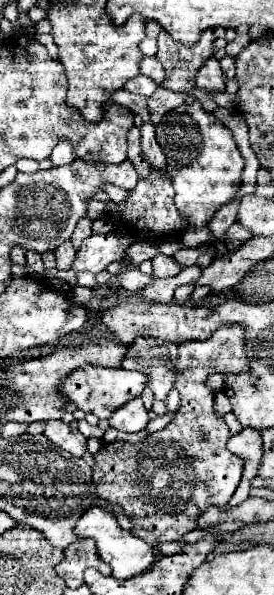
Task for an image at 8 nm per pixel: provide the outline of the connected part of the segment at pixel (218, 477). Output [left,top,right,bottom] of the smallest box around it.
[93,324,249,544]

